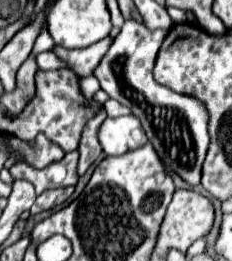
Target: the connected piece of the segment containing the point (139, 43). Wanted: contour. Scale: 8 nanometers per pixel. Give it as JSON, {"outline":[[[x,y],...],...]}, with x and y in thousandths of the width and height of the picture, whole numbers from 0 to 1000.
{"outline":[[[552,73],[405,287],[431,310],[431,333],[483,379],[543,402],[569,441],[603,456],[638,540],[698,609],[707,640],[767,663],[810,709],[845,716],[862,709],[871,625],[897,579],[897,425],[871,387],[733,349],[664,303],[664,226],[707,142],[716,119],[638,119],[612,88],[578,88],[578,73]]]}

